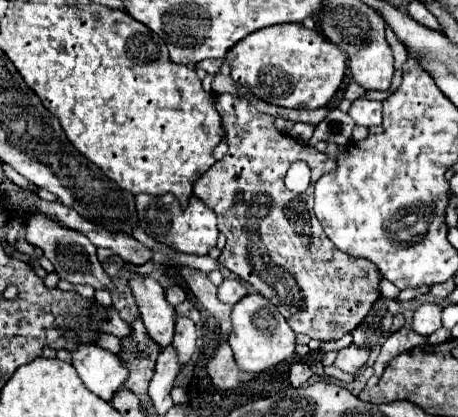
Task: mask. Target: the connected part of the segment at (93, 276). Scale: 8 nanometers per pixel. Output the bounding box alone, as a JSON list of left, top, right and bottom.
[25,215,113,291]

